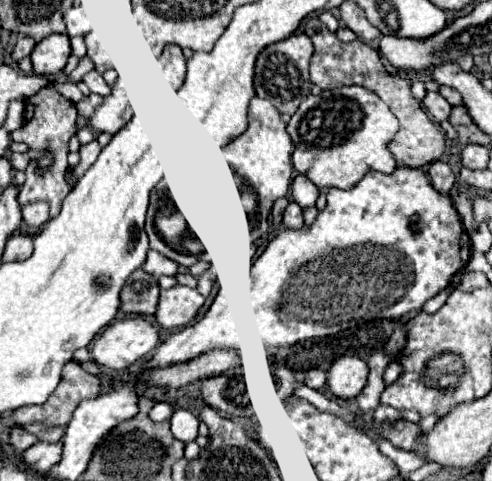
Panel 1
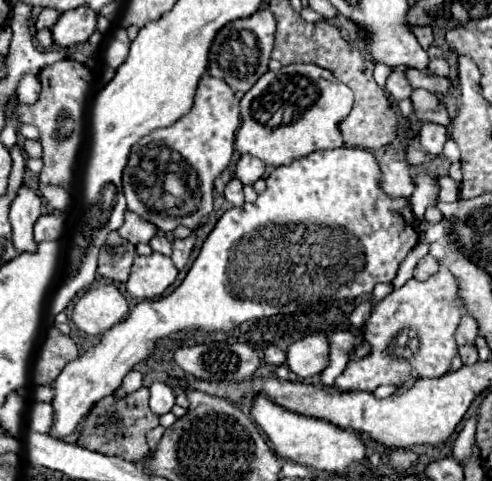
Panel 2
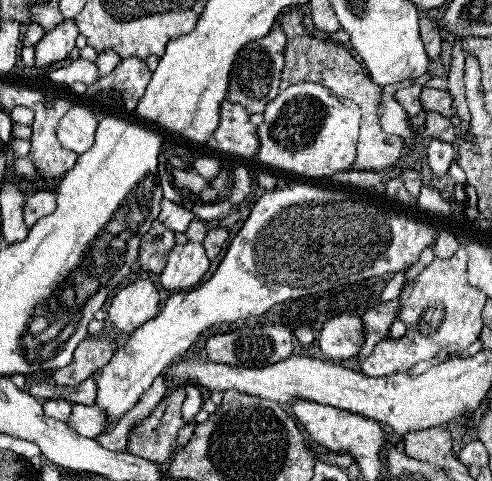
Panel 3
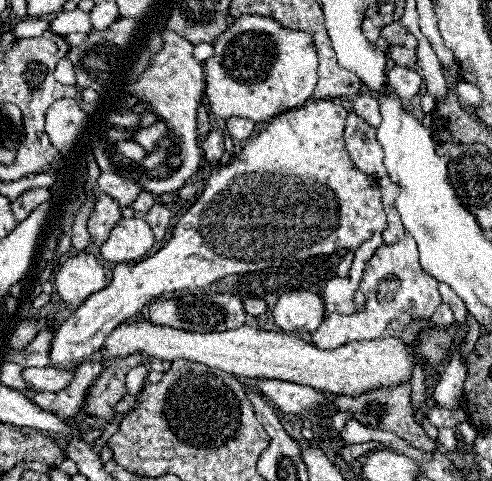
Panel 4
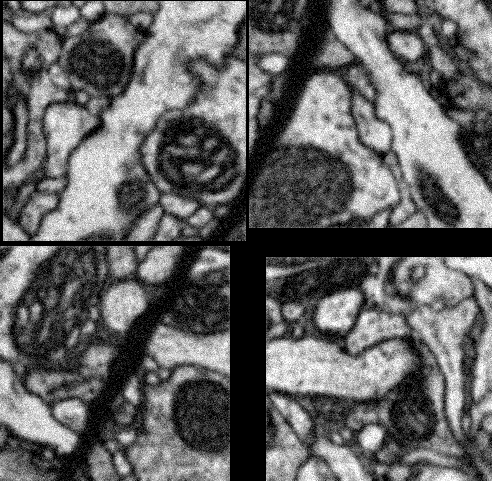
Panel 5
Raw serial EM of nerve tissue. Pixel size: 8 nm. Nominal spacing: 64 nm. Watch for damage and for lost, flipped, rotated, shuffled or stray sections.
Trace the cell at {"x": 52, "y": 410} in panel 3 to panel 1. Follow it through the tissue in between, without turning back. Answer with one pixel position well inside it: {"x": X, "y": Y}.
{"x": 20, "y": 439}

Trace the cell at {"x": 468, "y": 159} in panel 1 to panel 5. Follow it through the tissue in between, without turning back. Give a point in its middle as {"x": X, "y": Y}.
{"x": 408, "y": 47}

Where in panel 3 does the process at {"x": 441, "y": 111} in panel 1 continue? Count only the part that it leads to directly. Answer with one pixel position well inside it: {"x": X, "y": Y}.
{"x": 410, "y": 98}

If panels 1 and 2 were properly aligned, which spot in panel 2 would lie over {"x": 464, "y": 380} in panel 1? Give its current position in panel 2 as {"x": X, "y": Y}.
{"x": 424, "y": 359}

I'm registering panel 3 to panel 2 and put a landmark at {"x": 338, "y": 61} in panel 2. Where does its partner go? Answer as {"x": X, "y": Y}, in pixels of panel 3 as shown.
{"x": 345, "y": 79}

